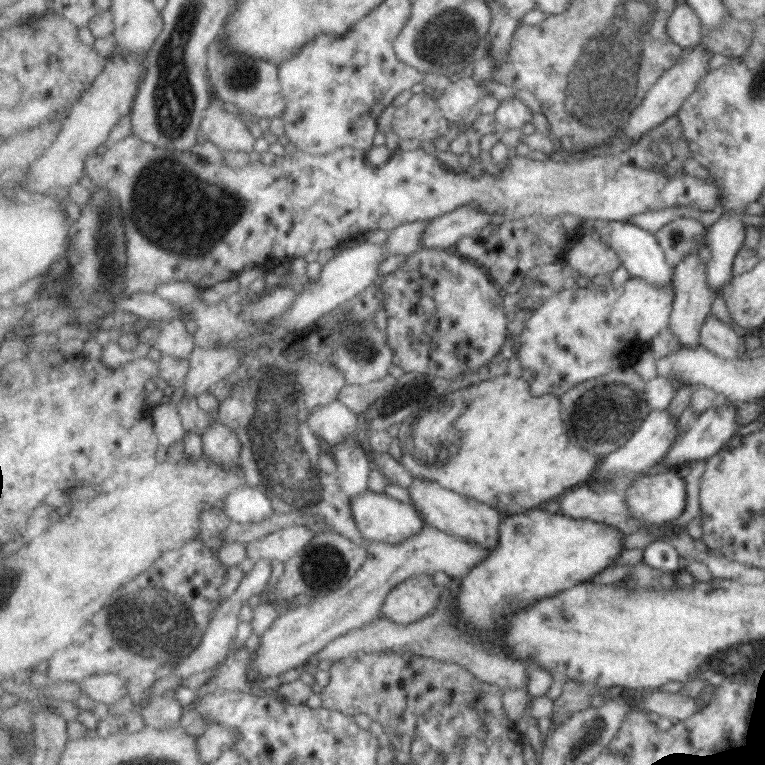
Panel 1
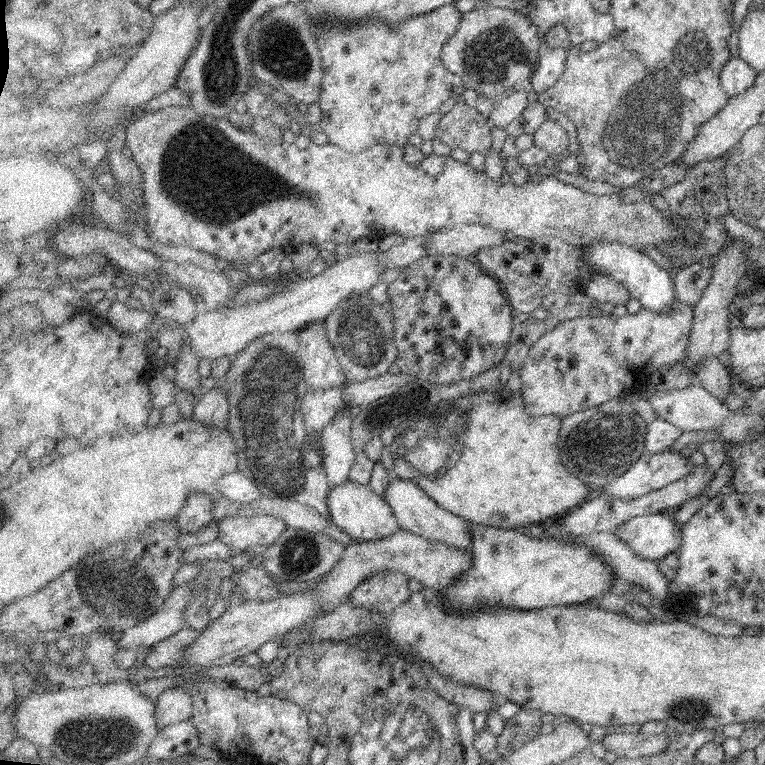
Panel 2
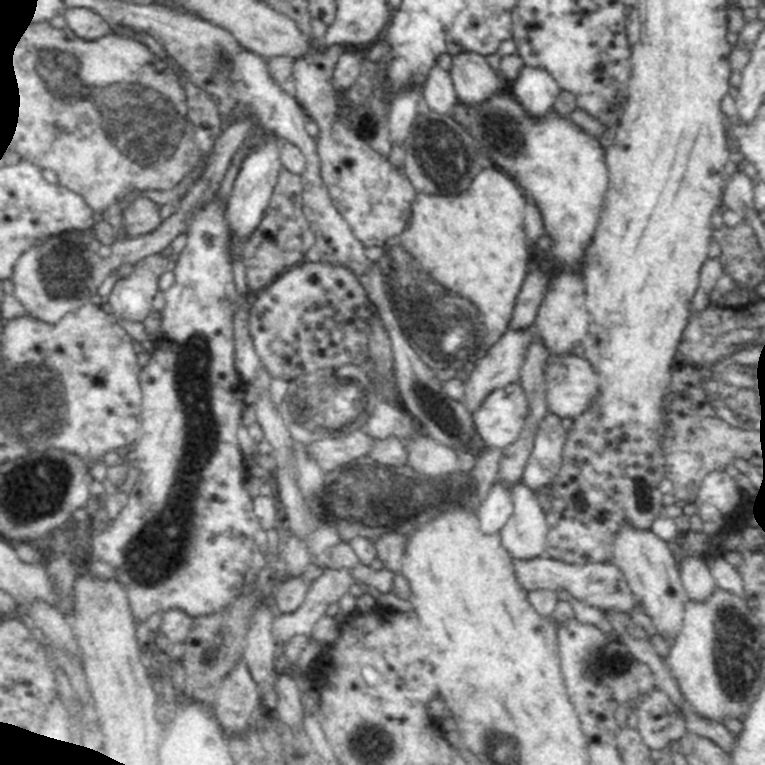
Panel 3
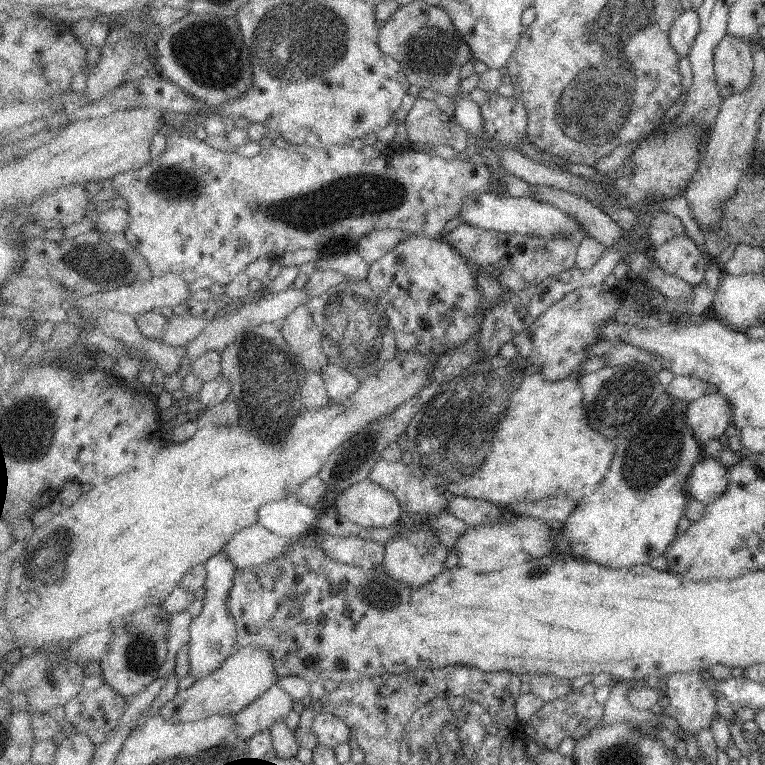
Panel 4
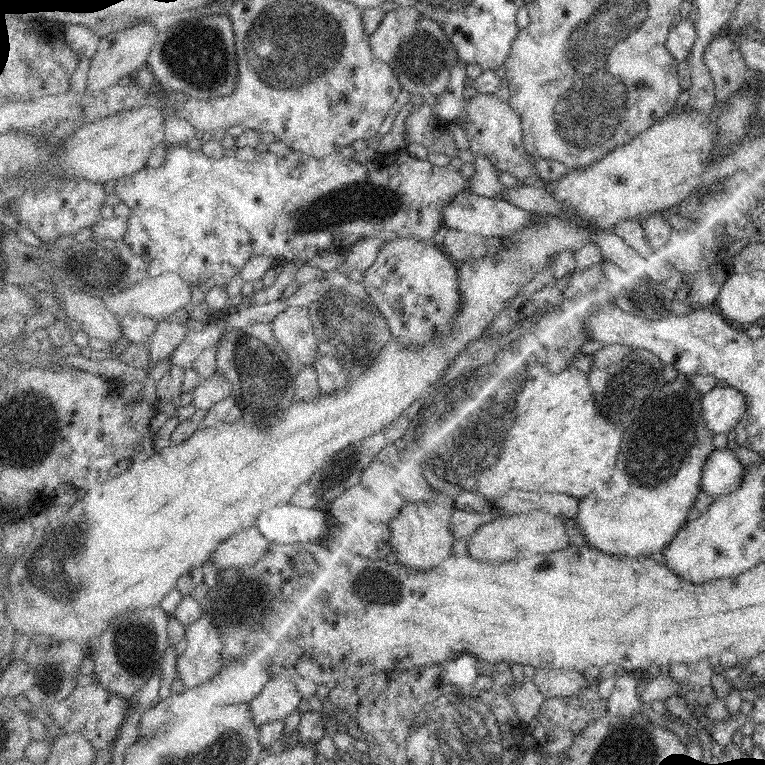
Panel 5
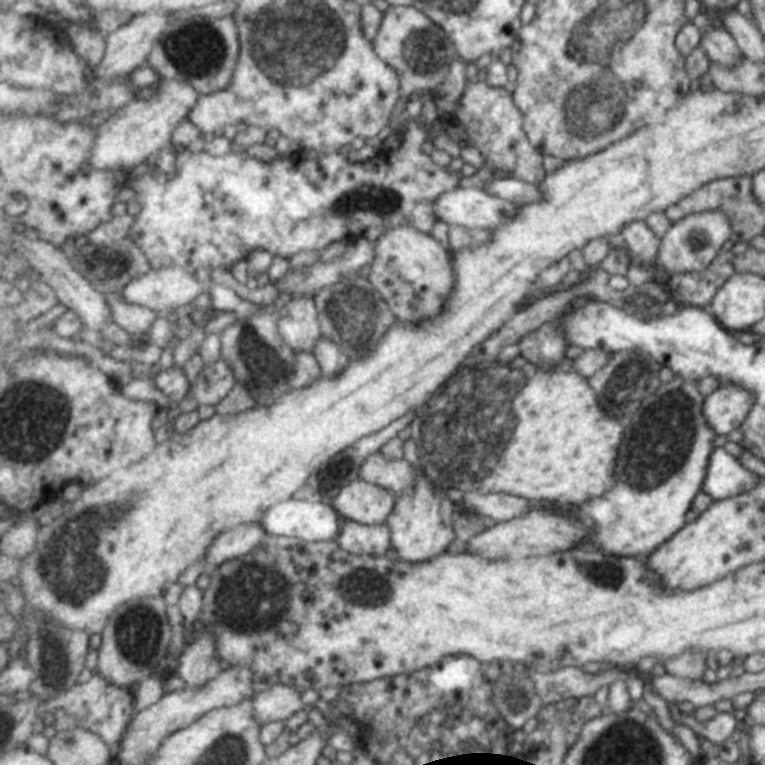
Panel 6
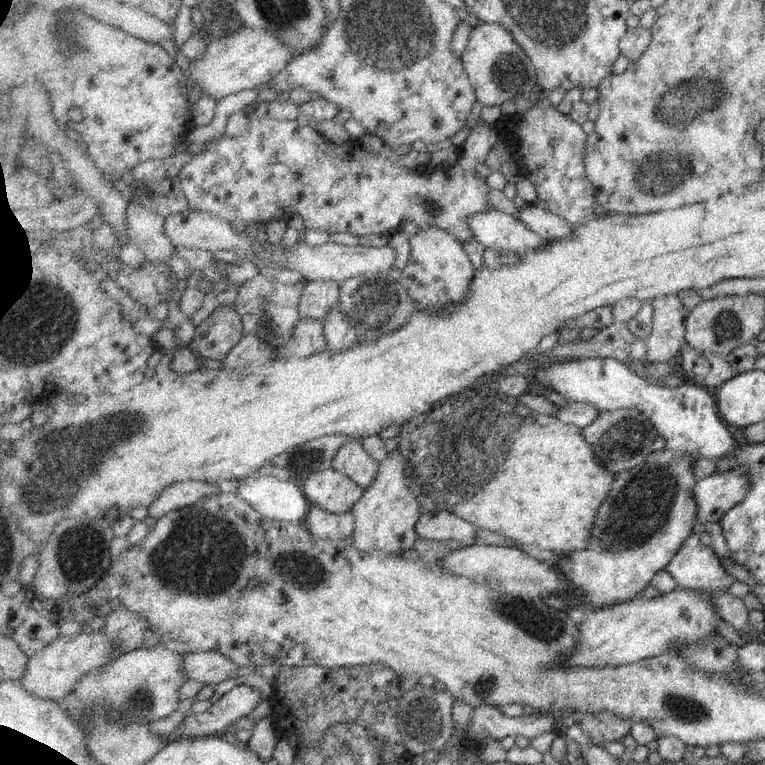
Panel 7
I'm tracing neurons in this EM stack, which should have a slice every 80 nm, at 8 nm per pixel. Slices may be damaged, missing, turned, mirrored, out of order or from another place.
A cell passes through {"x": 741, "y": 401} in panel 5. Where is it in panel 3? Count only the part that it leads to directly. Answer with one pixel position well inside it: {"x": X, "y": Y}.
{"x": 474, "y": 77}

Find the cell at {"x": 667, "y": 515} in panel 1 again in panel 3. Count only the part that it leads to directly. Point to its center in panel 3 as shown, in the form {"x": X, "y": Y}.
{"x": 536, "y": 89}

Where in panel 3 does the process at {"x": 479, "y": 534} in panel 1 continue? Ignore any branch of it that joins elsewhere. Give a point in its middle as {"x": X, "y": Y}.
{"x": 503, "y": 363}

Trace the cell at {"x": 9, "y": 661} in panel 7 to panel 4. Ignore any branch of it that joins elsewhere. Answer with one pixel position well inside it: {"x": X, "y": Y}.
{"x": 73, "y": 761}

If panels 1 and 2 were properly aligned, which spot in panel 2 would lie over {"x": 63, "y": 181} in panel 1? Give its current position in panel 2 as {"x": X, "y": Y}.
{"x": 97, "y": 136}

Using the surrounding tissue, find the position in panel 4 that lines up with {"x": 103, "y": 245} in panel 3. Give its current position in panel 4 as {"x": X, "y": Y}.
{"x": 471, "y": 84}

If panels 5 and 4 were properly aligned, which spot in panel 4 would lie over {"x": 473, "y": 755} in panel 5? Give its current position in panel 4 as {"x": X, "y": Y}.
{"x": 468, "y": 759}

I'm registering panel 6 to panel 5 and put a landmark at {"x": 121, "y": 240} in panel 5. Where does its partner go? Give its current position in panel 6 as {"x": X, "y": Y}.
{"x": 126, "y": 236}

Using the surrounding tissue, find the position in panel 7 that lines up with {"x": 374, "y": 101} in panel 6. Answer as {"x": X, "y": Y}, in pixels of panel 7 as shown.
{"x": 449, "y": 109}

